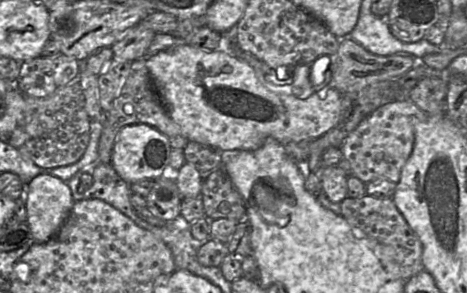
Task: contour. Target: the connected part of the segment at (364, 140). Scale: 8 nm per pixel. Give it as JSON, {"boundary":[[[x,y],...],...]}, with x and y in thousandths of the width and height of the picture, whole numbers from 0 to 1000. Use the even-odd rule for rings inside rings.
{"boundary":[[[867,341],[820,358],[782,399],[730,498],[734,539],[752,563],[754,601],[782,628],[807,611],[850,625],[859,580],[884,515],[889,427],[914,410],[916,396],[889,352]]]}

